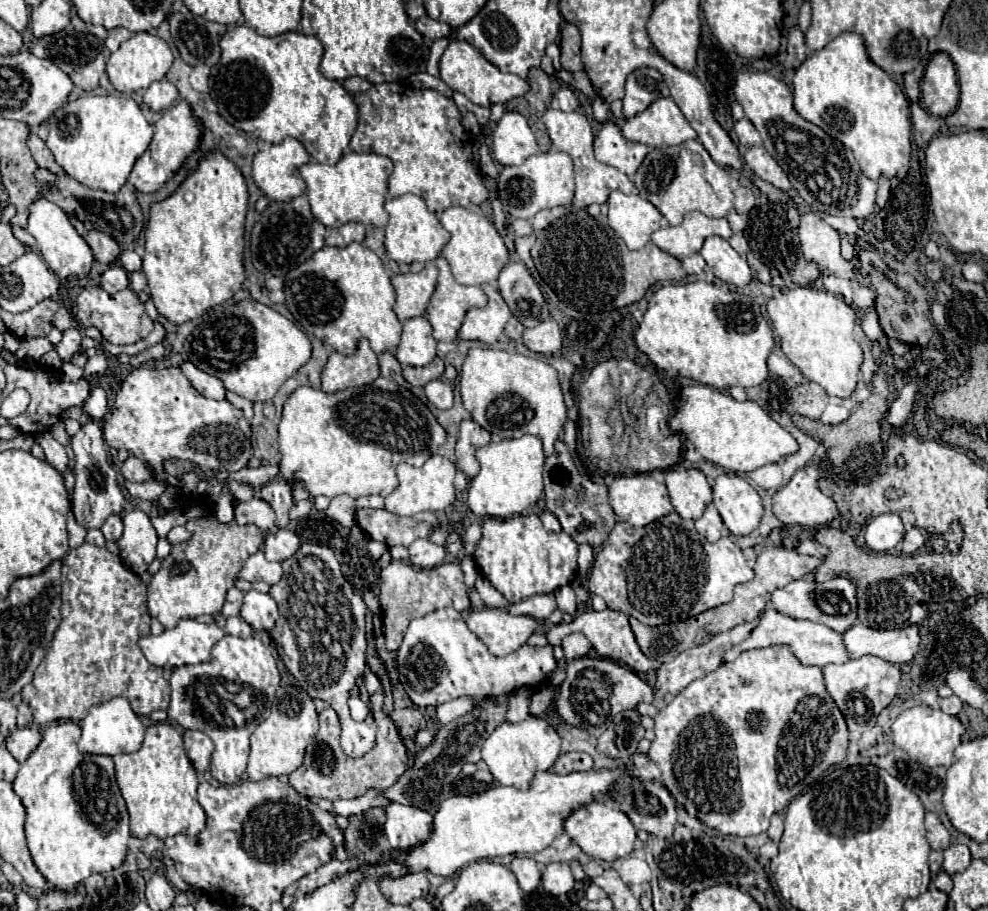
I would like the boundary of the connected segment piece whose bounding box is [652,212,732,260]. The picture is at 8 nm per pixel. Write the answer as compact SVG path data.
M690 212L678 226L666 226L652 234L652 242L674 258L682 260L696 254L708 236L730 238L732 230L726 218L708 218L702 212Z

